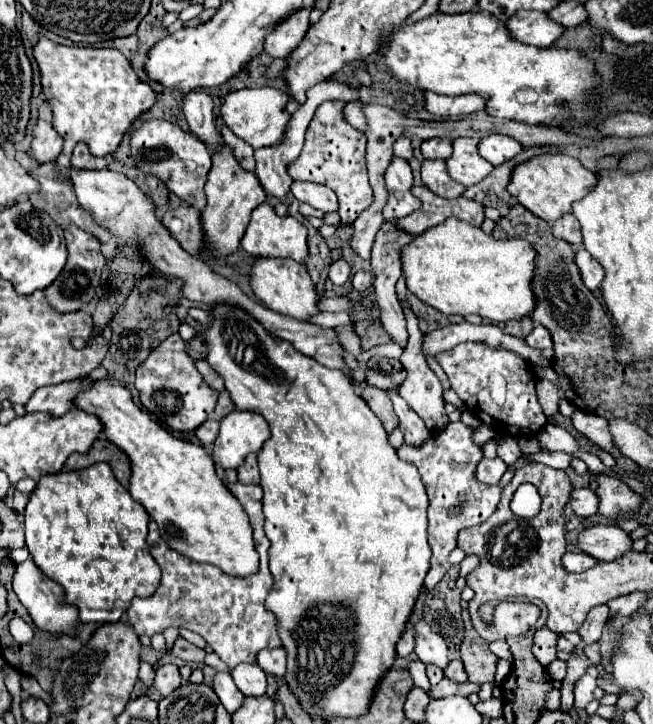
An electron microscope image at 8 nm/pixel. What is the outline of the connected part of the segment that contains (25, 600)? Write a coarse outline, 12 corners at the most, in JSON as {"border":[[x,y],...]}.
{"border":[[32,559],[16,565],[14,591],[34,625],[76,637],[78,609]]}

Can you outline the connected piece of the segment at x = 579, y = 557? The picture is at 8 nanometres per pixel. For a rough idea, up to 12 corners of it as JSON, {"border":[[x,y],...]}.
{"border":[[566,553],[562,563],[568,571],[592,569],[598,559],[584,553]]}

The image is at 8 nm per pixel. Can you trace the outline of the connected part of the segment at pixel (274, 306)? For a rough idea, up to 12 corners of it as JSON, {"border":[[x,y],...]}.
{"border":[[260,257],[252,289],[272,311],[308,321],[320,295],[306,267]]}

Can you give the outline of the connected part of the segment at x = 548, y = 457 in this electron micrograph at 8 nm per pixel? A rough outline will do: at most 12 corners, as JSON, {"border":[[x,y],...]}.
{"border":[[570,453],[523,454],[528,462],[540,462],[556,467],[570,469]]}

